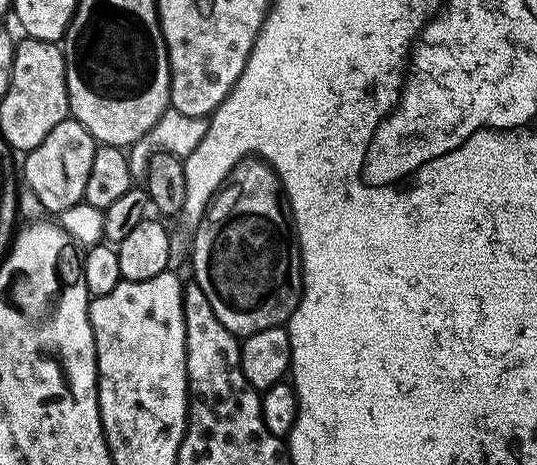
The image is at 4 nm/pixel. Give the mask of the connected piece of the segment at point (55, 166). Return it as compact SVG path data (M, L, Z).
M70 116L59 124L55 124L55 128L51 128L51 132L47 132L47 140L43 140L43 144L39 144L34 150L30 150L24 155L24 185L26 182L33 189L33 194L41 201L43 209L60 212L77 205L78 202L84 199L85 189L87 188L87 172L91 172L94 149L95 139L89 135L87 128L83 128L83 124L79 124L76 118Z

